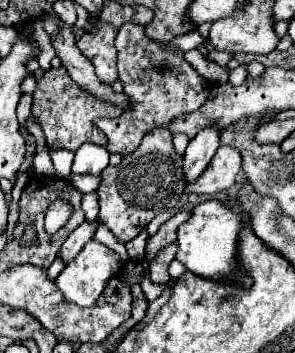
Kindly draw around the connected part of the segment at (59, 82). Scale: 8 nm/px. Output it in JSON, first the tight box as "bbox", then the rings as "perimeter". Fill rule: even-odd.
{"bbox":[33,67,123,153],"perimeter":[[[55,67],[55,69],[45,71],[43,77],[37,81],[37,89],[33,93],[33,115],[39,119],[45,139],[47,139],[47,147],[51,149],[69,149],[75,153],[83,143],[95,143],[95,145],[105,147],[107,137],[101,129],[93,125],[93,119],[117,117],[121,113],[123,109],[119,105],[97,99],[85,89],[79,89],[77,83],[69,77],[65,67]]]}

